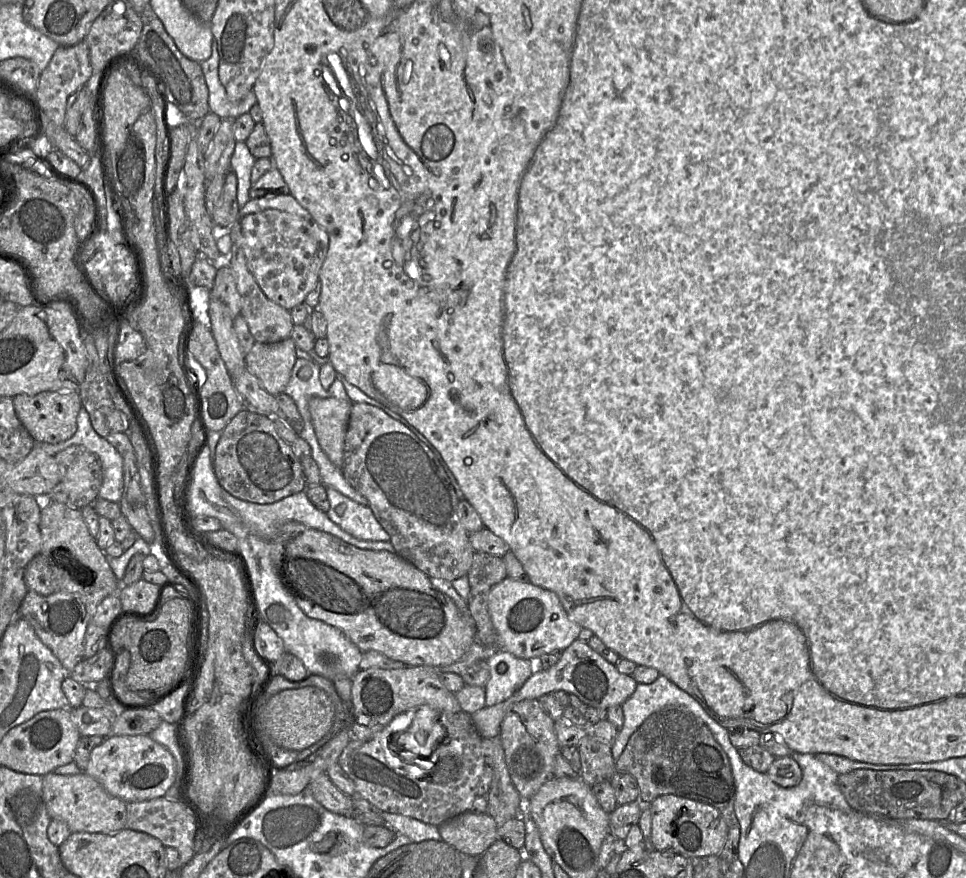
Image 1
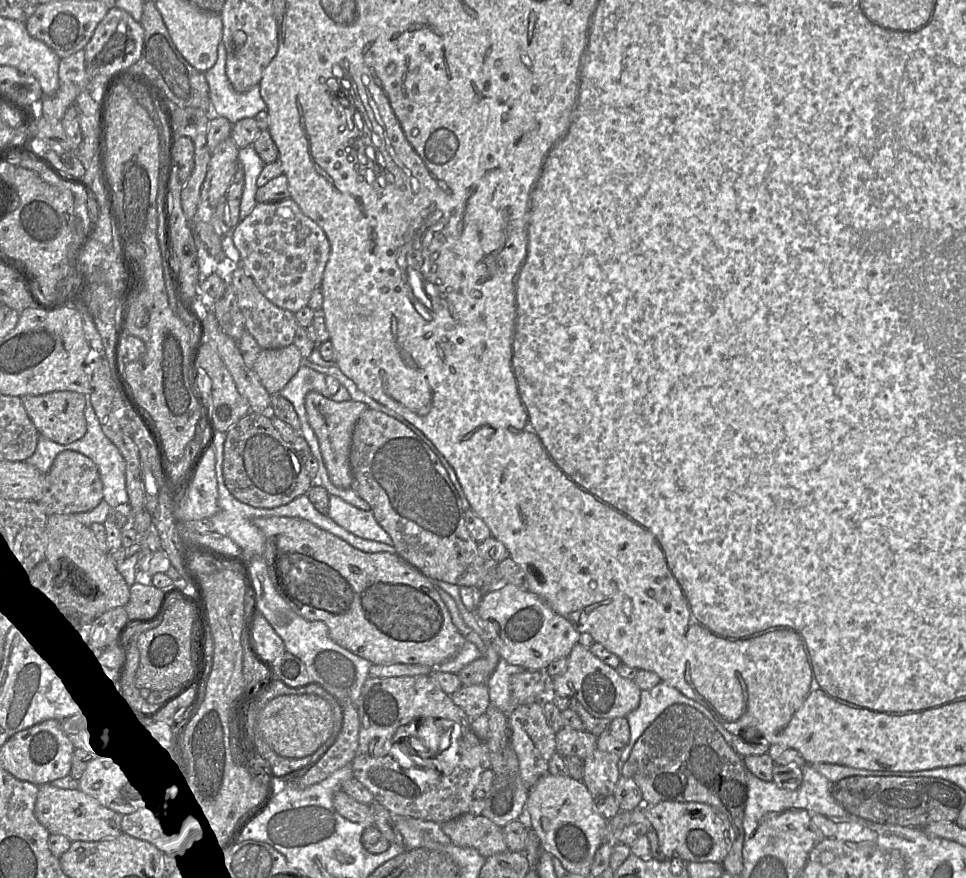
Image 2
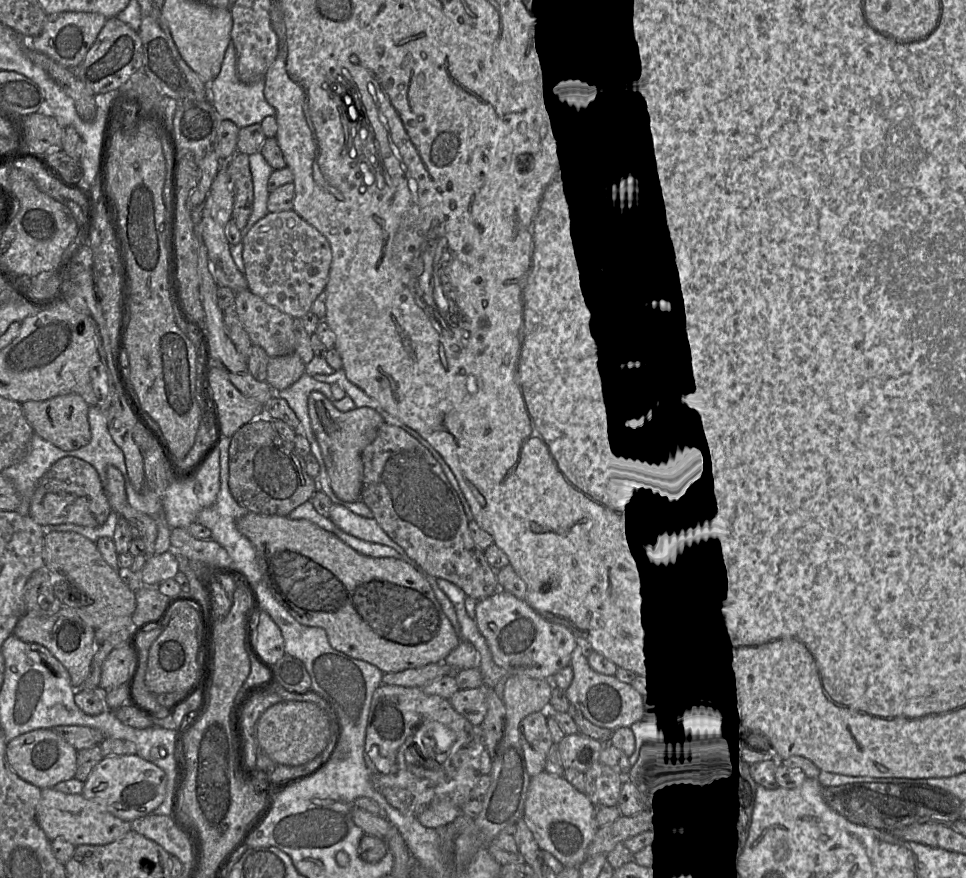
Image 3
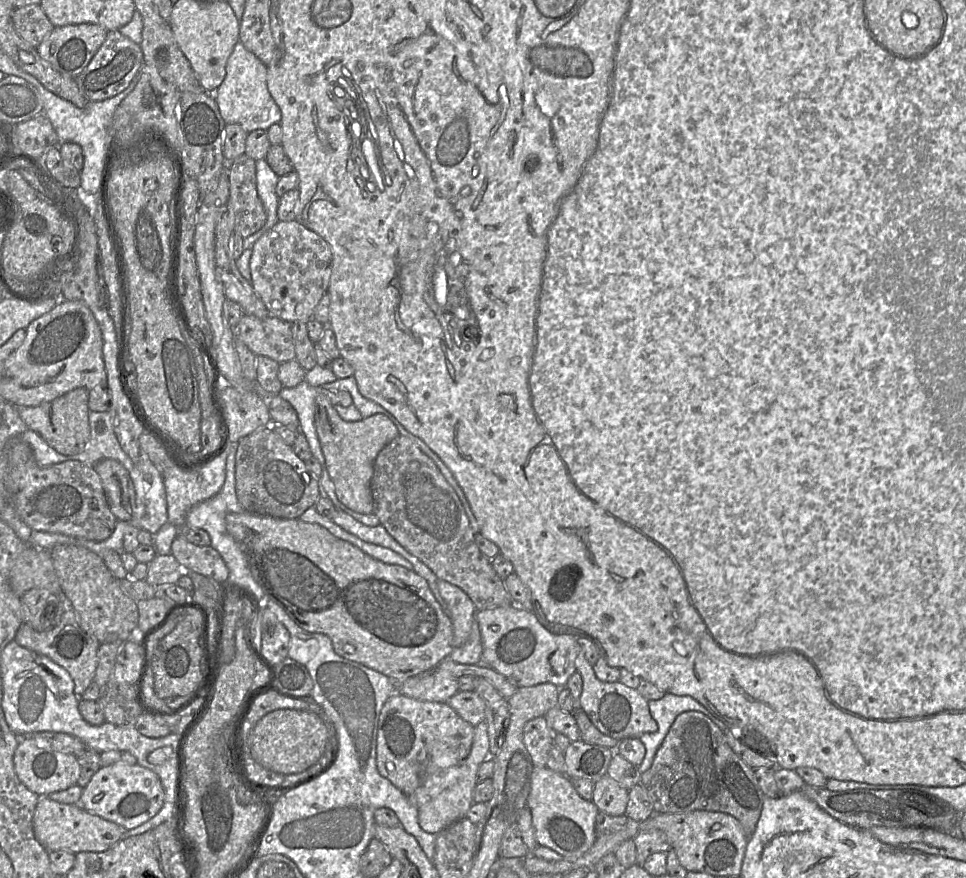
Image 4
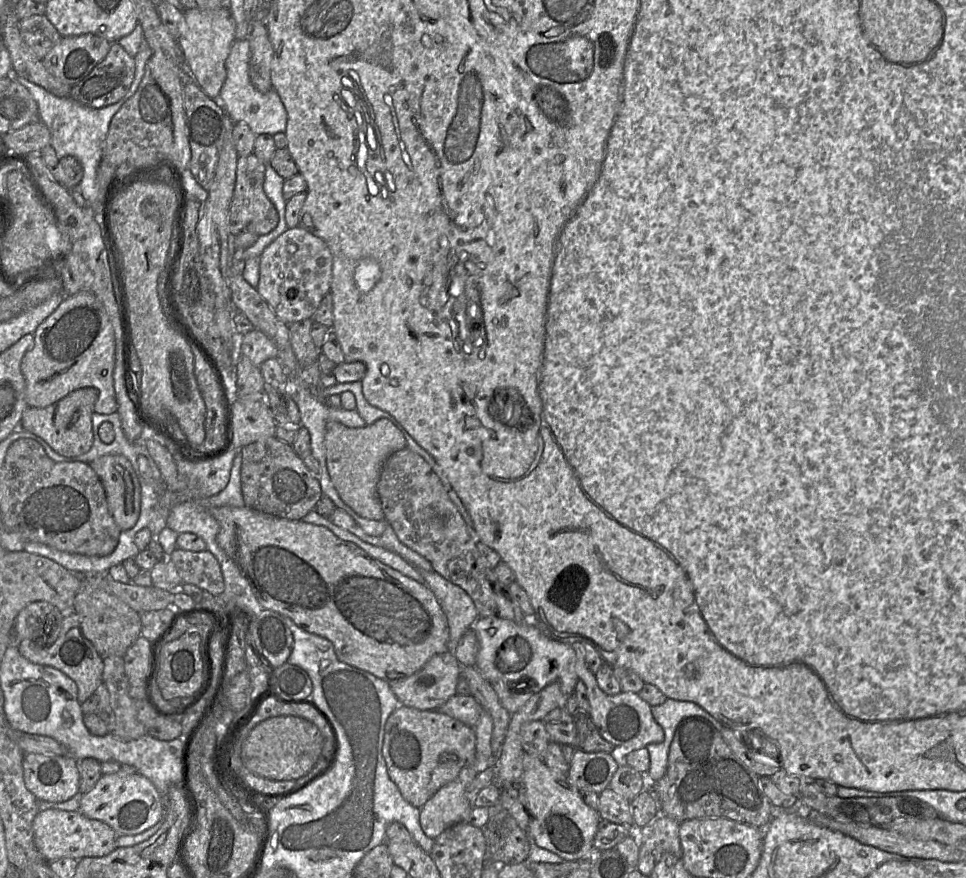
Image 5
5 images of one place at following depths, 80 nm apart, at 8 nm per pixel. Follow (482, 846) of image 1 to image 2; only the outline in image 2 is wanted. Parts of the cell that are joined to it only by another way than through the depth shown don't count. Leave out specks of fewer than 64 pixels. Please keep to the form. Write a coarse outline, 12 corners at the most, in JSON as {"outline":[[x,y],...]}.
{"outline":[[482,815],[441,824],[453,844],[485,858],[509,850],[503,828]]}

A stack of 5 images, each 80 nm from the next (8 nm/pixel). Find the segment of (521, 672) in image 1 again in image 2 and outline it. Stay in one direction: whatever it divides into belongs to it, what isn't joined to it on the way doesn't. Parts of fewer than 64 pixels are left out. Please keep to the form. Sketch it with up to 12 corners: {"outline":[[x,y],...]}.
{"outline":[[500,658],[487,681],[490,705],[512,710],[510,679],[526,669]]}

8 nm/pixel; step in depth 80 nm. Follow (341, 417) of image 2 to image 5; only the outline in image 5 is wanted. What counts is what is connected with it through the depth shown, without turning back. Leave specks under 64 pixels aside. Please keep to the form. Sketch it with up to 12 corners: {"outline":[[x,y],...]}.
{"outline":[[386,418],[328,421],[330,479],[360,517],[384,520],[377,484],[407,447]]}

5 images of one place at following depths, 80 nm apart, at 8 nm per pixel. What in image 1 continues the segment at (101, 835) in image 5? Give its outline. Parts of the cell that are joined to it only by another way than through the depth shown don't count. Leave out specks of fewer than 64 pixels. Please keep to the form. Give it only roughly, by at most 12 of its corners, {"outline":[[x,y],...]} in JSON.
{"outline":[[85,772],[41,777],[49,817],[71,832],[126,828],[127,803]]}

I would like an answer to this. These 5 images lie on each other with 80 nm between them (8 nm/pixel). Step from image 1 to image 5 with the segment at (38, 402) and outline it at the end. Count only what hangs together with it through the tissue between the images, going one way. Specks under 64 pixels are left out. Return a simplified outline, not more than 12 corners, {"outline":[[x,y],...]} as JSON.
{"outline":[[85,387],[45,408],[28,407],[21,427],[58,454],[93,444],[98,391]]}

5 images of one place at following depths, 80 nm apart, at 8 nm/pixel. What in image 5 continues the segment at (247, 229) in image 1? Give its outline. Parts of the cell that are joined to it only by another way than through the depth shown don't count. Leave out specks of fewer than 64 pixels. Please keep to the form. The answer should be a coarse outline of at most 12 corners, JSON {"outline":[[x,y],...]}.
{"outline":[[300,226],[259,256],[256,290],[288,325],[330,292],[331,250]]}

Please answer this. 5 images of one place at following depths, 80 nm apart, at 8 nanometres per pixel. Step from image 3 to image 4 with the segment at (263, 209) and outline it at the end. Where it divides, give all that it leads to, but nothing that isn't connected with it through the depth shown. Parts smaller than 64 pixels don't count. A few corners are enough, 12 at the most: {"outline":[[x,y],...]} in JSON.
{"outline":[[265,159],[255,160],[257,194],[266,213],[259,231],[244,238],[244,249],[279,221],[280,177]]}

